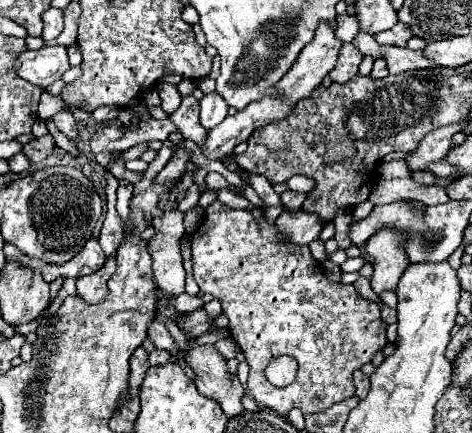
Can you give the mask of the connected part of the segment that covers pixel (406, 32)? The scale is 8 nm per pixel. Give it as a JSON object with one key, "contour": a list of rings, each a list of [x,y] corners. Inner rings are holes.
{"contour":[[[396,23],[392,29],[374,35],[374,39],[378,43],[382,43],[382,45],[396,45],[396,47],[406,47],[406,41],[410,37],[412,37],[412,31],[404,23]]]}

